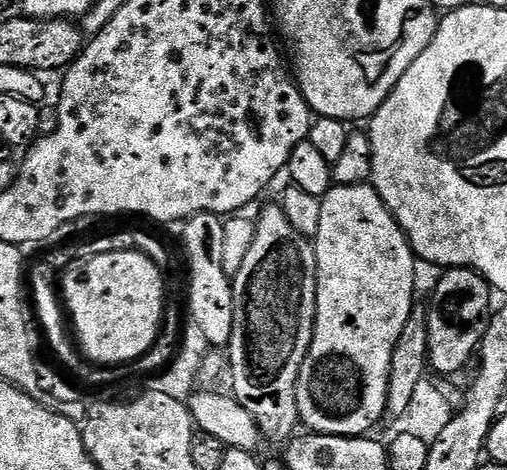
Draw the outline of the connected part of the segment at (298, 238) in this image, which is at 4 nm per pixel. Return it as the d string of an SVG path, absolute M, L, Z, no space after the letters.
M274 203L255 218L256 234L250 252L242 267L231 278L234 295L234 327L232 339L226 346L228 361L232 364L232 388L230 393L253 416L265 438L287 442L297 432L300 421L296 388L300 368L312 342L316 326L316 247L290 225L281 206Z

